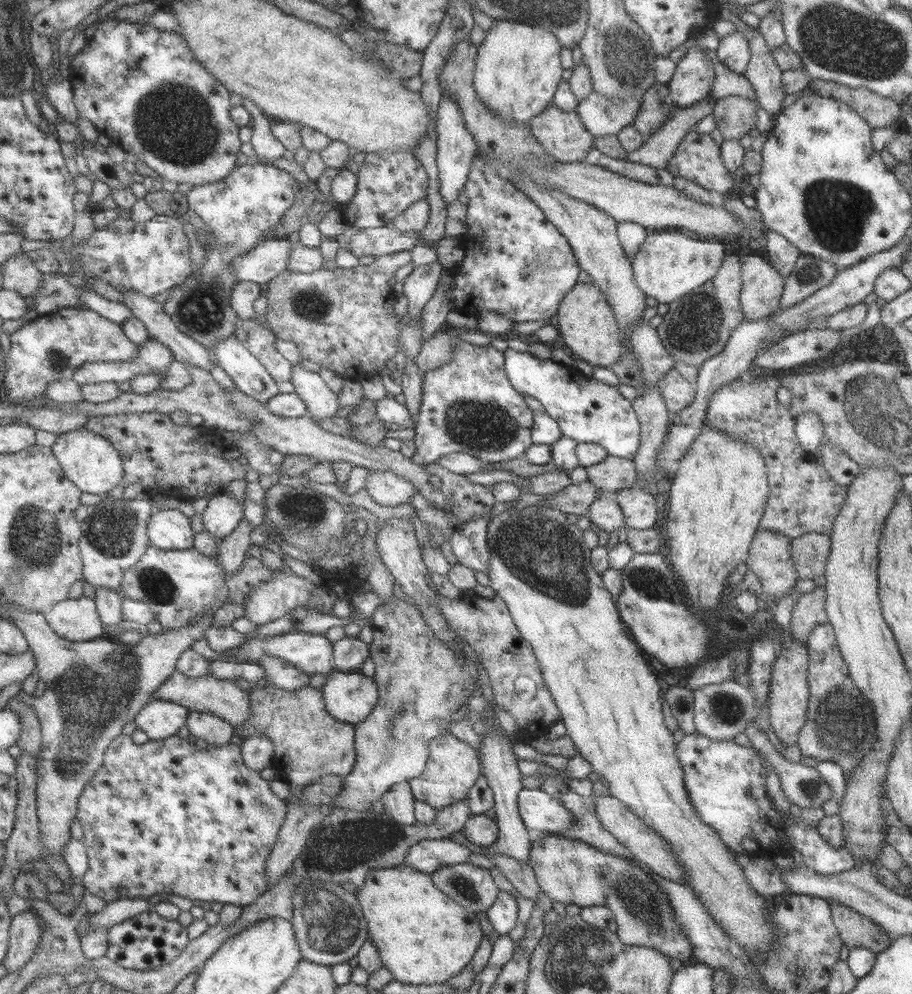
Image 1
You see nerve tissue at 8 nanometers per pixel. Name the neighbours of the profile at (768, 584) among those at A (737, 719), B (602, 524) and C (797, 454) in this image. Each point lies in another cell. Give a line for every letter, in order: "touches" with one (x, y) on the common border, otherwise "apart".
A: apart
B: apart
C: touches (775, 531)

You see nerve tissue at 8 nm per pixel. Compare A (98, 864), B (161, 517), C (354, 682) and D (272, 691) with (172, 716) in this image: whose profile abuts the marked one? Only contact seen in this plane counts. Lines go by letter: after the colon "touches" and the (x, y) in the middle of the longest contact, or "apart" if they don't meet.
A: touches (162, 738)
B: apart
C: apart
D: apart

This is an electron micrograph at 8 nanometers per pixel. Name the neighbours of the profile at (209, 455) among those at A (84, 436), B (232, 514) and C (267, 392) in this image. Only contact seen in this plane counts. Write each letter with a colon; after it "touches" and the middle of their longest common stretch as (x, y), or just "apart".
A: touches (114, 447)
B: touches (214, 493)
C: apart

